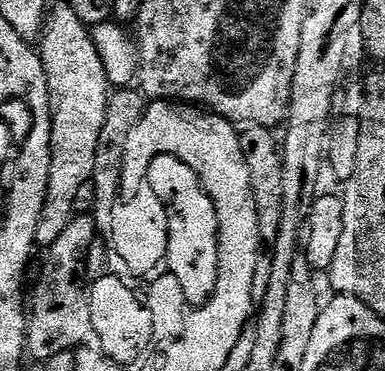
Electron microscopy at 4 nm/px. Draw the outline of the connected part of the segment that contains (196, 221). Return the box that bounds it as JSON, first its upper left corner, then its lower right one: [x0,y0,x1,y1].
[146,155,218,283]

